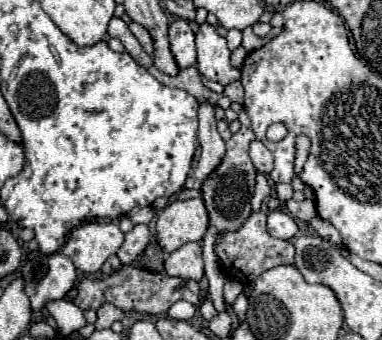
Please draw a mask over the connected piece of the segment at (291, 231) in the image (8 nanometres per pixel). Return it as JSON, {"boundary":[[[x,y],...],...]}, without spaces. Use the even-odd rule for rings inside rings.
{"boundary":[[[273,210],[269,212],[267,216],[267,230],[271,236],[275,238],[283,238],[283,240],[289,240],[297,234],[297,222],[293,216],[281,212],[281,210]]]}

